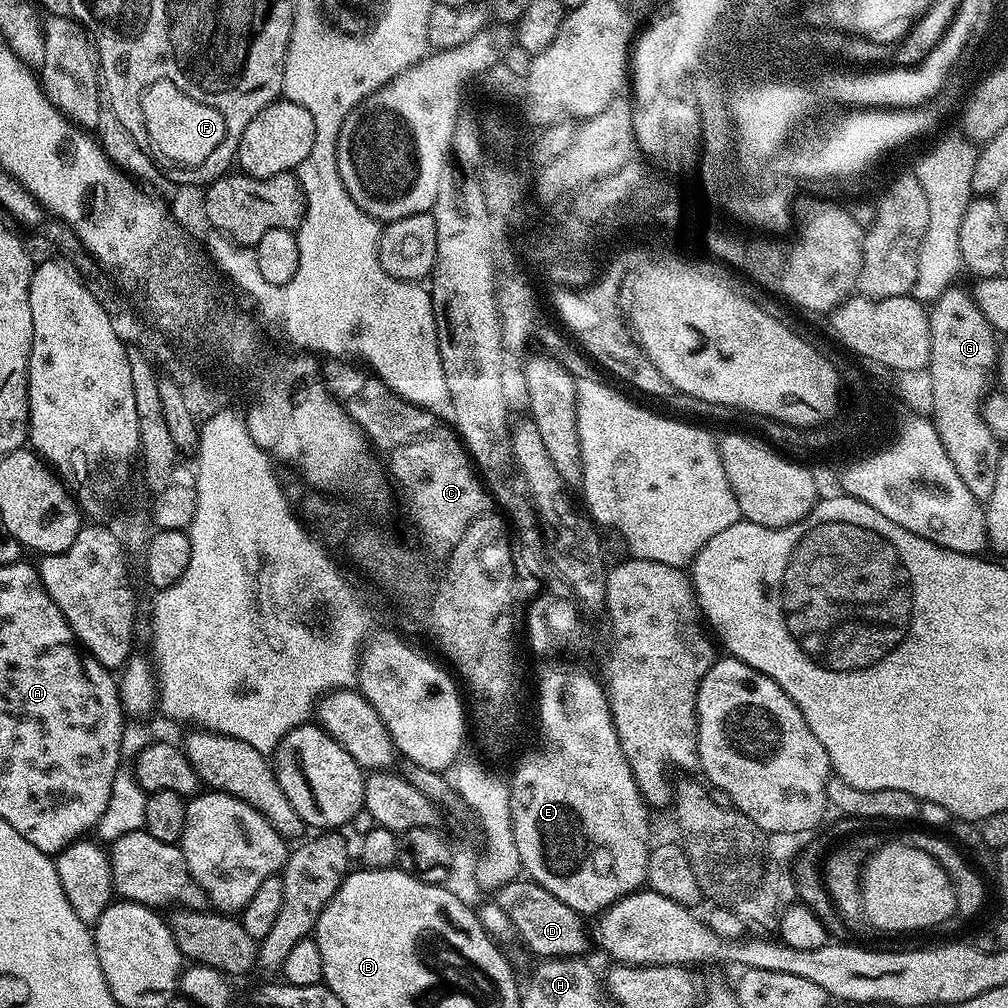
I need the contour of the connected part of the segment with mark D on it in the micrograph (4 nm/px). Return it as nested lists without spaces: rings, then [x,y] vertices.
[[[517,878],[497,889],[495,898],[525,944],[541,959],[580,958],[590,948],[585,917],[555,898],[542,885],[528,878]]]

